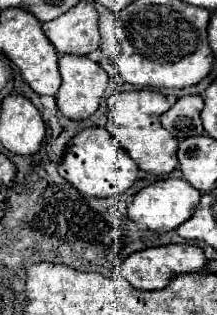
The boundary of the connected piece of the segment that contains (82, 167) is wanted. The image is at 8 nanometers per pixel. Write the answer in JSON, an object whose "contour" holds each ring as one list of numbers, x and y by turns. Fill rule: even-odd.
{"contour":[[93,126,85,128,69,142,63,162,59,164,59,172,71,186,75,186,85,196,111,198,131,188,131,184,137,180,139,168,125,152,125,148,121,148,121,144,105,128]]}

